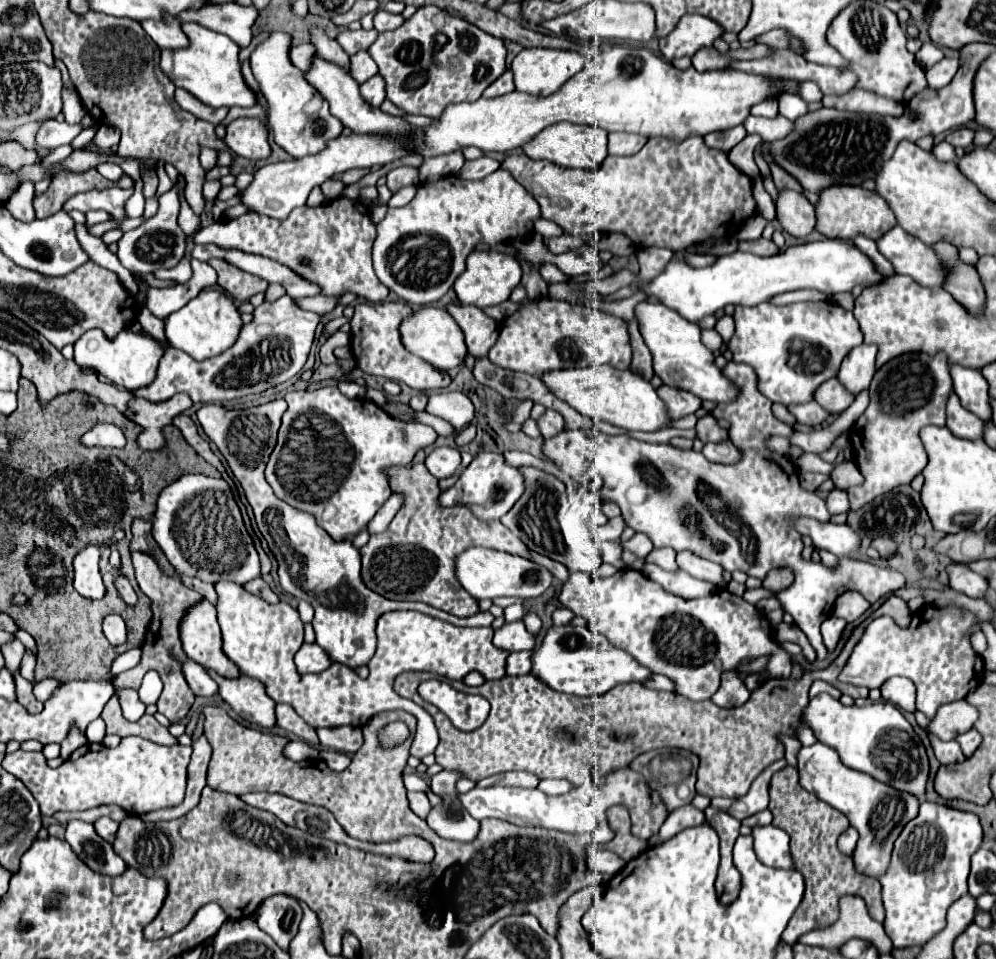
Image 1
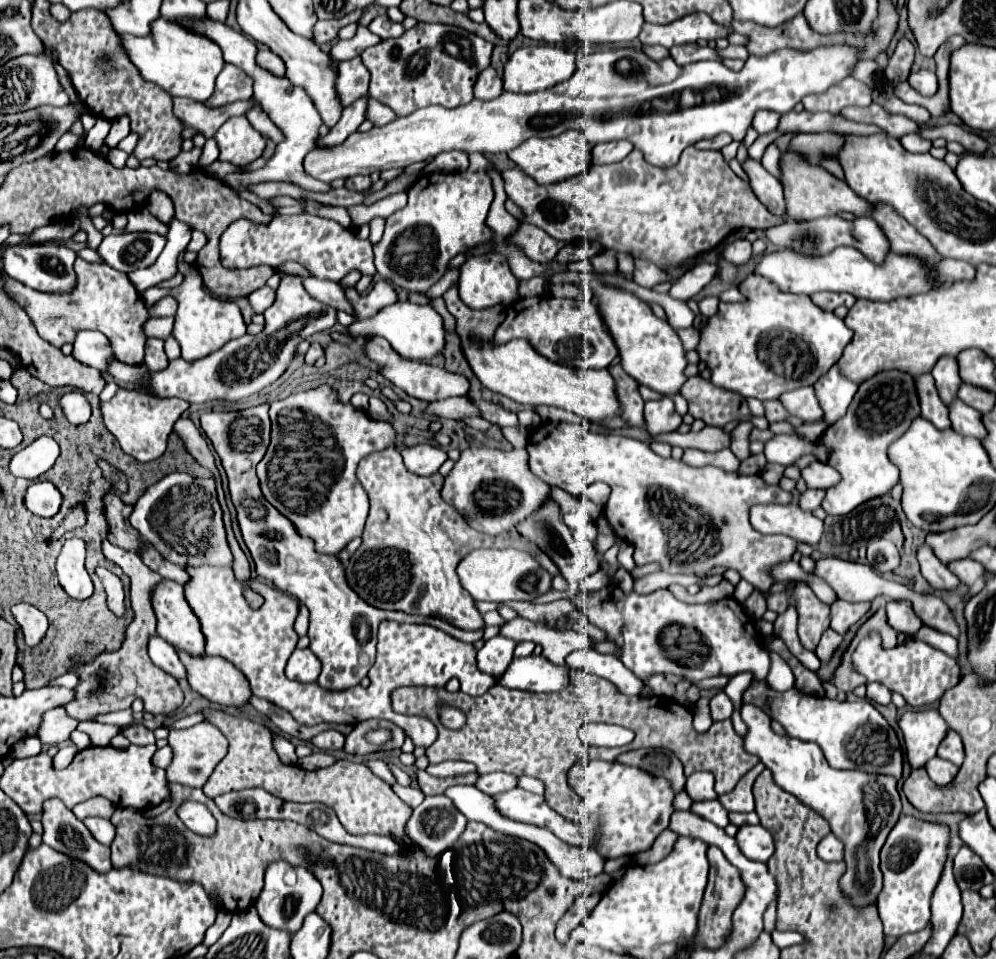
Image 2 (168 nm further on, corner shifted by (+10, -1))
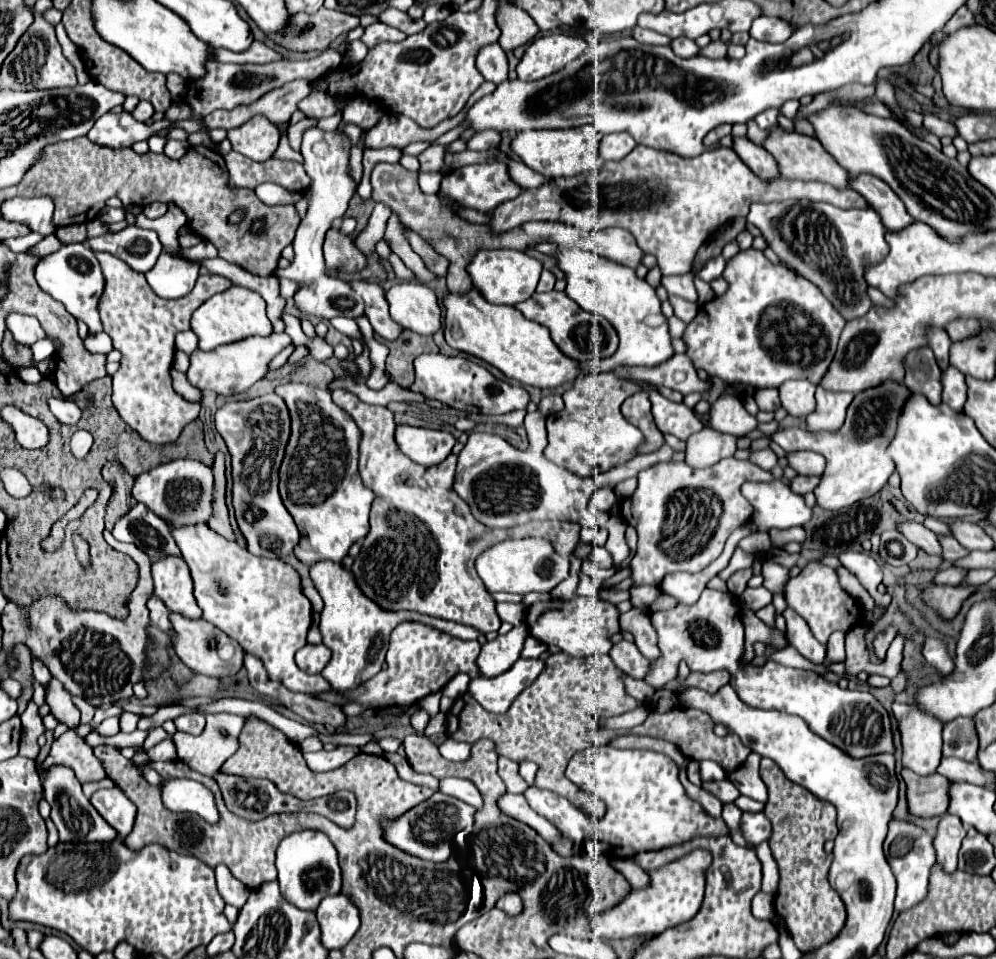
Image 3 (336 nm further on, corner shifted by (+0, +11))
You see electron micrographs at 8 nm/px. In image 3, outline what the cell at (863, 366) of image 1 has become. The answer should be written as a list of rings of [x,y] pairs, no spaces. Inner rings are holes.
[[[818,387],[816,391],[816,409],[806,417],[806,431],[836,431],[842,427],[846,409],[852,403],[854,395],[850,393],[832,393]]]

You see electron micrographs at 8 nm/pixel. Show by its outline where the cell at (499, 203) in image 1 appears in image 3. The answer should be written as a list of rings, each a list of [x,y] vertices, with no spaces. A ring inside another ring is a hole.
[[[490,159],[484,163],[476,163],[476,165],[466,165],[462,169],[456,169],[454,173],[446,175],[442,179],[442,187],[440,191],[452,199],[456,199],[460,205],[464,207],[472,207],[476,211],[490,211],[496,205],[508,201],[508,199],[516,199],[522,193],[522,187],[518,183],[512,181],[510,173],[508,173],[508,165],[500,159]]]

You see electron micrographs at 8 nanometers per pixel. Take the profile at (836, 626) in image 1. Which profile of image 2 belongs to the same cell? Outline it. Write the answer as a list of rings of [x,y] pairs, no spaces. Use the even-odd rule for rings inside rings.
[[[828,627],[828,629],[822,633],[822,639],[820,639],[818,647],[816,647],[816,655],[818,655],[818,659],[820,659],[822,663],[830,661],[832,653],[834,653],[834,649],[840,645],[840,641],[842,641],[842,635],[838,635],[834,629]]]

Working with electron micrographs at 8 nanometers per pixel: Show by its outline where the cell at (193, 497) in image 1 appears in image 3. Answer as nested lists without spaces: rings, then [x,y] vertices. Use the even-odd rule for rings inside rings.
[[[178,459],[144,471],[142,475],[136,477],[132,487],[132,495],[136,501],[146,503],[150,511],[164,519],[170,519],[174,525],[208,521],[212,513],[212,491],[214,491],[212,469],[192,459]]]

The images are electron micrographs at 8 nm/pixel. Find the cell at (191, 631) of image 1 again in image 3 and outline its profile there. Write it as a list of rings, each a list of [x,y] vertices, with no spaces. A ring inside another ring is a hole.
[[[164,557],[152,561],[152,577],[154,577],[154,593],[166,603],[170,611],[178,611],[190,619],[202,617],[198,605],[192,595],[192,579],[190,569],[182,557]]]

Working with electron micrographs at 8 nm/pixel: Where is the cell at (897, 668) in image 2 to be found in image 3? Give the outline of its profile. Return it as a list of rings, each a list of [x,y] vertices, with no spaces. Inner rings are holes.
[[[926,639],[924,649],[922,649],[922,655],[924,655],[926,663],[930,663],[930,665],[932,665],[934,669],[938,669],[942,675],[948,675],[948,673],[952,671],[952,667],[954,667],[952,657],[948,655],[944,641]]]

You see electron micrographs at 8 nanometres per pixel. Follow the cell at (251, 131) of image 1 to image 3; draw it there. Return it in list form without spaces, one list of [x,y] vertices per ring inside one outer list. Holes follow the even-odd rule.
[[[258,115],[242,127],[230,129],[228,139],[232,143],[232,149],[242,153],[244,157],[252,161],[268,161],[278,149],[280,129],[266,117]]]

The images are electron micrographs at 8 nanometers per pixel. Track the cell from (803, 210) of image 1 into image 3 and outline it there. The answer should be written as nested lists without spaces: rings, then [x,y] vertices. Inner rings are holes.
[[[734,137],[734,145],[732,149],[738,153],[738,157],[758,175],[758,177],[764,177],[764,179],[770,179],[770,177],[776,177],[778,175],[778,167],[774,163],[774,157],[762,149],[760,145],[752,143],[750,139],[746,137]]]

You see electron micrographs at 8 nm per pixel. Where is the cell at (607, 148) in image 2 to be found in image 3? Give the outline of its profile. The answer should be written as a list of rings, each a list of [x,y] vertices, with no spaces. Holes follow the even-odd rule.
[[[610,133],[600,141],[600,155],[604,161],[620,161],[636,147],[634,139],[626,133]]]

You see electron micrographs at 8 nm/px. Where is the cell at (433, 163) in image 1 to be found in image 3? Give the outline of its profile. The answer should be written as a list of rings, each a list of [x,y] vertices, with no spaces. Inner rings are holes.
[[[488,129],[488,131],[476,133],[476,135],[468,141],[468,149],[470,149],[470,151],[490,151],[490,149],[498,147],[500,141],[502,141],[500,131]]]

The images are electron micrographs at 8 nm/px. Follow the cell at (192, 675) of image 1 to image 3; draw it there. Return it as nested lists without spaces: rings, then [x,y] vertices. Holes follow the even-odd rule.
[[[150,595],[148,597],[148,609],[150,609],[150,623],[154,627],[158,627],[160,631],[168,633],[168,629],[170,629],[170,621],[168,621],[170,611],[166,609],[166,605],[156,595]]]

